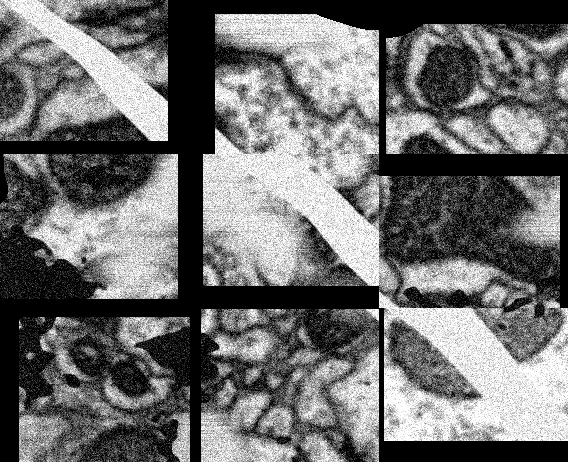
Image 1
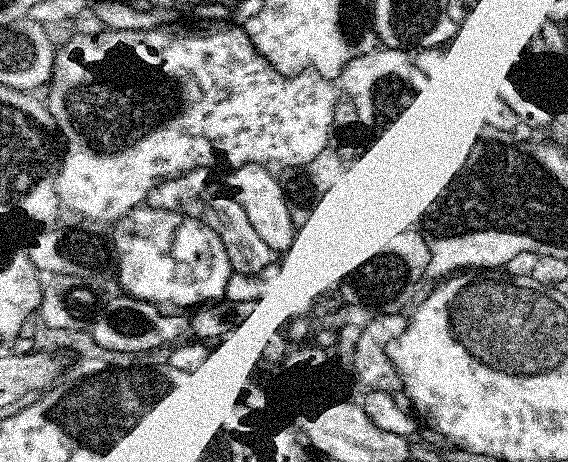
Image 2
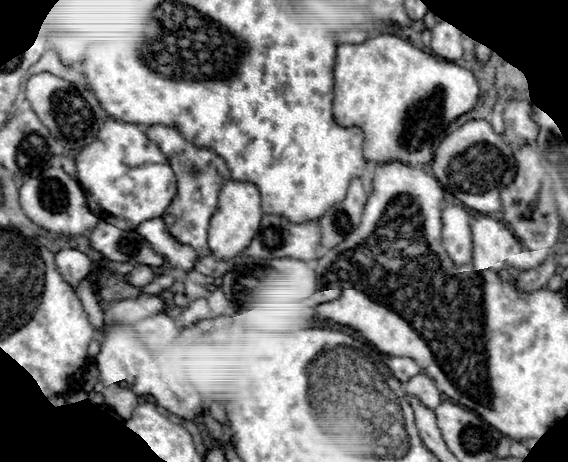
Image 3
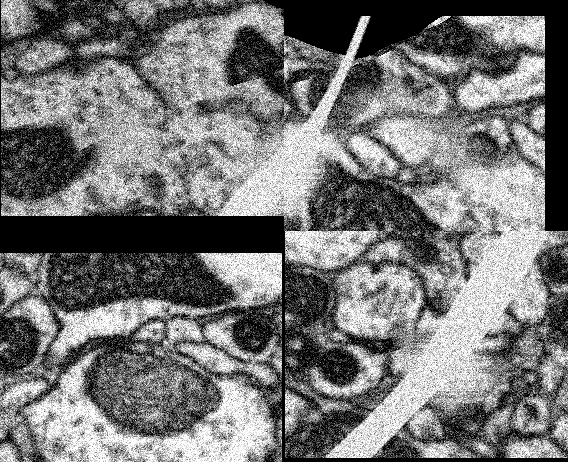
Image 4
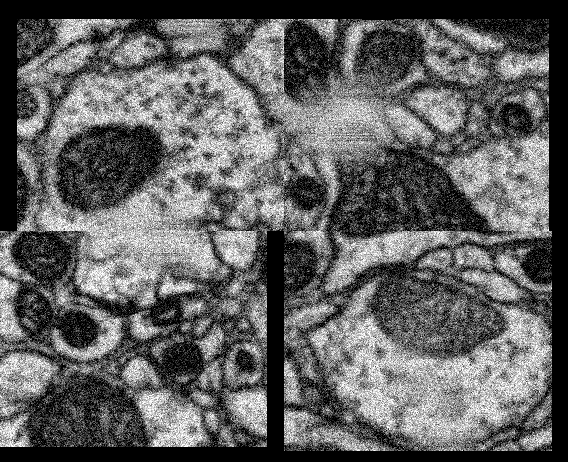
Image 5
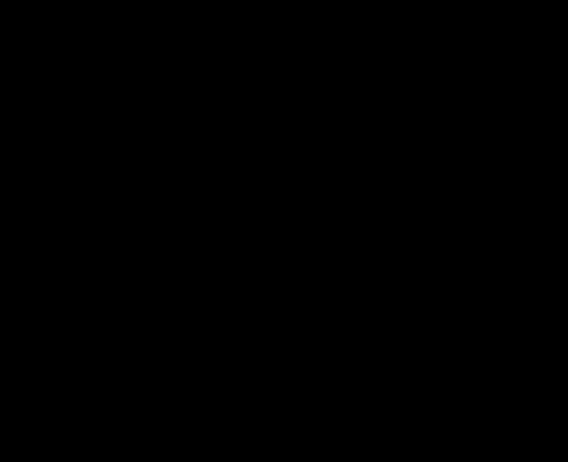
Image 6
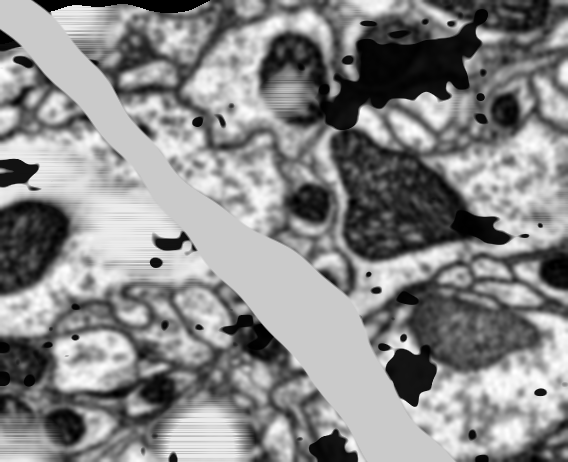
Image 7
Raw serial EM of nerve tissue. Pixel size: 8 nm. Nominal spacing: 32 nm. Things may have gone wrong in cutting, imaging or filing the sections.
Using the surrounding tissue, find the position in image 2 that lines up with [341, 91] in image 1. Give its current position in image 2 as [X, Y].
[300, 53]

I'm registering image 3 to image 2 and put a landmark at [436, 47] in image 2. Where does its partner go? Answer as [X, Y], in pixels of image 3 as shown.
[467, 209]

